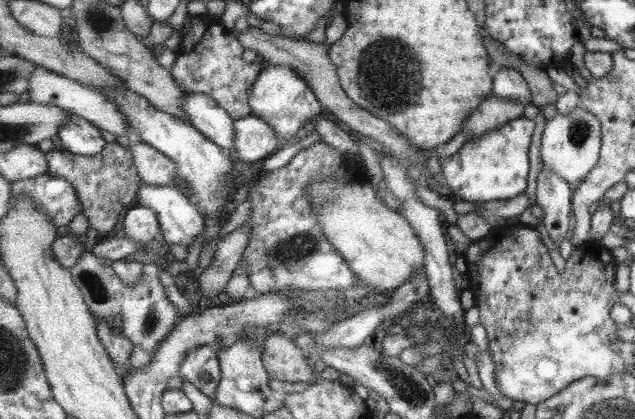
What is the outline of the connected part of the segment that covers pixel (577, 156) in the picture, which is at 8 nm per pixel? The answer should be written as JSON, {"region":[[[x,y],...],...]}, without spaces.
{"region":[[[580,105],[567,113],[557,113],[544,124],[540,139],[540,159],[545,168],[564,178],[568,183],[581,182],[599,161],[602,124],[590,111]]]}

